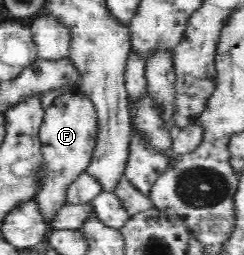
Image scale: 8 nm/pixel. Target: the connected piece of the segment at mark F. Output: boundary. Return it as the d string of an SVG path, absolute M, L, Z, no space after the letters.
M68 90L65 94L55 98L51 106L46 108L39 138L42 144L44 168L40 176L39 190L34 202L42 213L44 220L62 204L68 202L67 192L71 183L86 172L97 147L99 134L99 117L94 104L83 94L75 90Z

